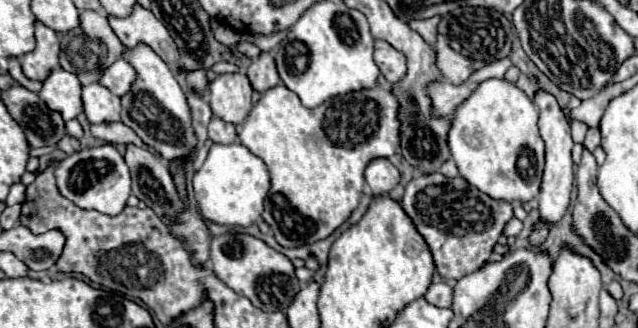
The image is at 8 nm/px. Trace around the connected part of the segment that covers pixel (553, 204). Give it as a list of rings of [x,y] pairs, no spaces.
[[[544,88],[536,90],[532,102],[540,110],[538,126],[540,126],[540,134],[542,134],[544,142],[546,142],[546,168],[544,168],[544,178],[542,178],[542,194],[538,196],[538,208],[540,208],[540,214],[544,220],[558,222],[568,208],[570,190],[572,190],[572,182],[574,182],[574,162],[570,156],[574,142],[570,136],[570,122],[568,122],[566,114],[562,112],[556,96],[546,92]]]

